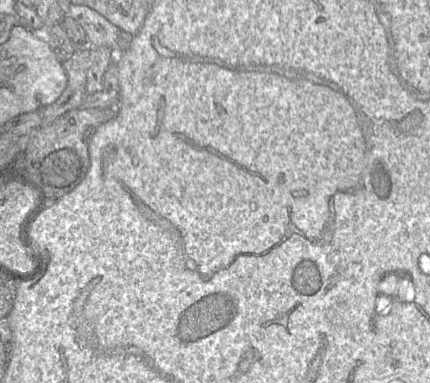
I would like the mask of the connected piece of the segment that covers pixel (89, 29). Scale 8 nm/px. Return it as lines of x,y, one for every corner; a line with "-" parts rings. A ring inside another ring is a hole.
71,4
67,15
74,18
84,29
89,47
111,47
116,50
120,29
99,14
85,6

